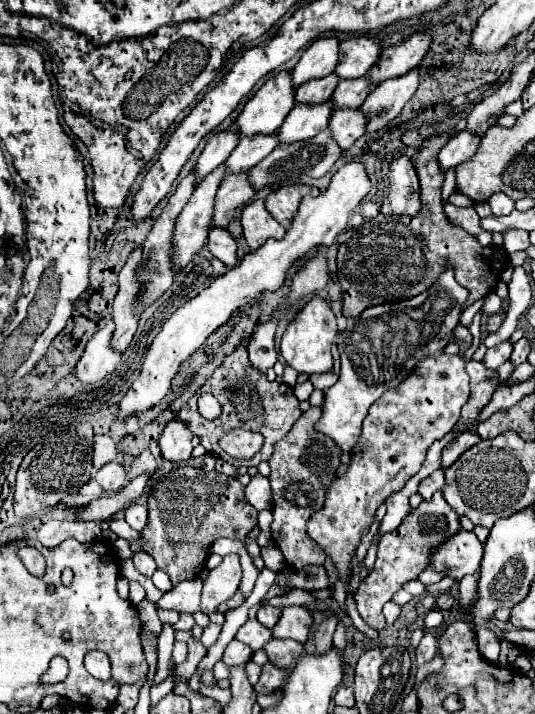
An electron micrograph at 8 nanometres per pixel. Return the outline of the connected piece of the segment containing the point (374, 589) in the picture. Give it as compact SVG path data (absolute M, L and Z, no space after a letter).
M435 492L433 500L421 502L415 510L411 510L397 530L381 536L375 568L359 584L359 590L355 594L357 612L371 628L375 628L375 630L385 628L385 618L381 614L383 604L389 602L393 598L393 594L403 588L403 584L415 580L429 566L429 552L433 552L433 548L437 548L437 544L441 544L441 540L447 540L449 536L457 534L459 528L461 528L459 514L445 502L441 492Z

